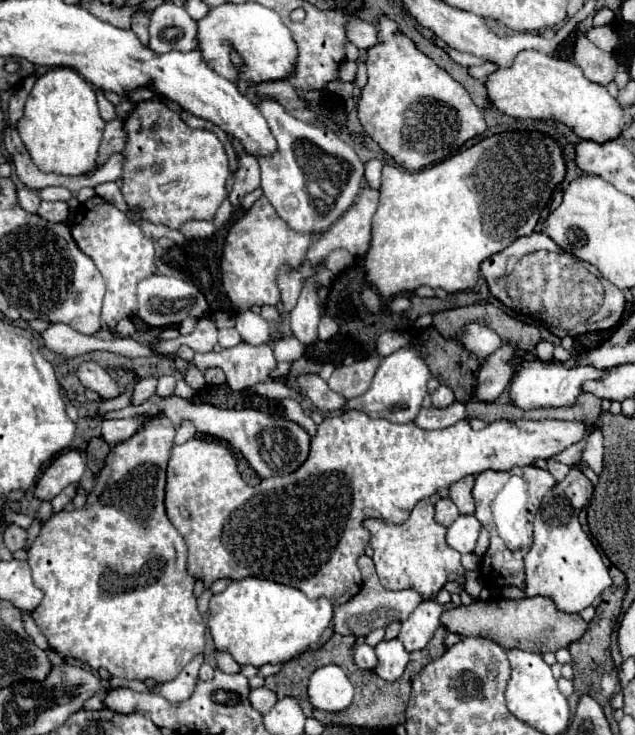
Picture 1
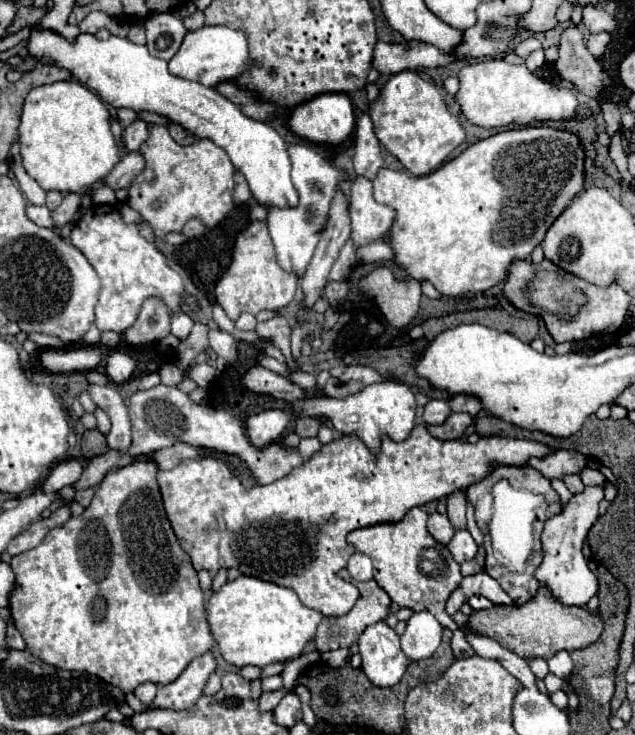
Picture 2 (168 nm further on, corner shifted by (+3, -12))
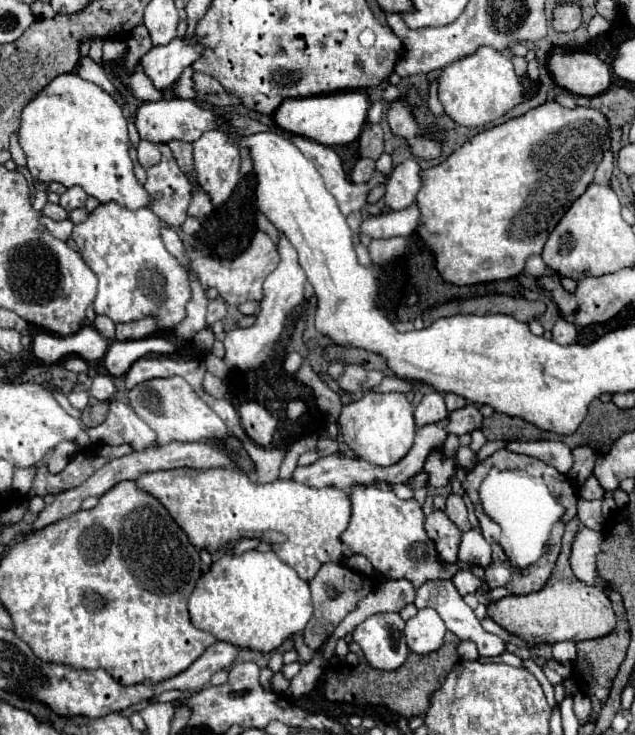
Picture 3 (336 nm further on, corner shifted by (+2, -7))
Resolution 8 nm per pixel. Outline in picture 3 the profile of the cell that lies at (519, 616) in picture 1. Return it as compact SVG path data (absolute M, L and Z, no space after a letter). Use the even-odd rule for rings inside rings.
M577 517L567 523L557 565L541 591L529 595L509 595L495 603L489 603L487 617L491 617L497 625L501 625L511 635L523 639L527 645L539 645L539 643L555 645L559 641L571 641L571 639L573 643L579 643L585 639L597 639L609 635L615 629L615 613L605 595L605 589L587 587L573 575L569 567L571 543L579 529L581 529L581 521Z

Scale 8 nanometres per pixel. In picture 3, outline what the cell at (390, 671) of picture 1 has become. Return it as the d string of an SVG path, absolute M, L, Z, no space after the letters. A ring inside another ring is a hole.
M399 613L371 615L353 631L353 641L363 649L371 667L379 671L395 671L409 655L403 627L405 621Z

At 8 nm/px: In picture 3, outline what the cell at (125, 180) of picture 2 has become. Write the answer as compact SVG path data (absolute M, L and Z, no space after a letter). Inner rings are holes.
M141 141L137 145L137 153L139 153L139 163L145 169L149 169L155 163L159 163L159 159L161 159L161 153L159 153L157 145L155 143L149 143L149 141Z

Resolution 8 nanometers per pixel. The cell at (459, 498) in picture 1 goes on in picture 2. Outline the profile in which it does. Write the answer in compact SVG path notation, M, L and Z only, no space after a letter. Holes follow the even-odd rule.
M454 492L448 496L448 518L456 530L466 528L466 496L464 492Z

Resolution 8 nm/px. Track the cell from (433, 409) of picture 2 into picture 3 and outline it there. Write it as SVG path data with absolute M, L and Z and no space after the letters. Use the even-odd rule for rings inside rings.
M429 393L423 397L423 401L415 407L415 423L417 425L429 425L447 419L449 411L445 407L445 395L443 393Z

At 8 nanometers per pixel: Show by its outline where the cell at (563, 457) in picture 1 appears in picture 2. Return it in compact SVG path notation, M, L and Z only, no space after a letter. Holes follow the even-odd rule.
M554 450L544 458L530 458L528 466L542 472L548 480L554 480L566 474L580 474L580 470L586 468L586 456L574 450Z

